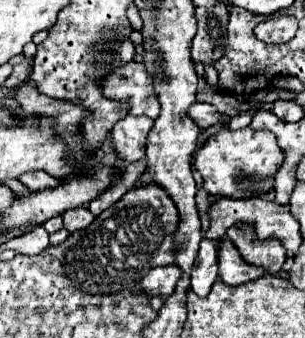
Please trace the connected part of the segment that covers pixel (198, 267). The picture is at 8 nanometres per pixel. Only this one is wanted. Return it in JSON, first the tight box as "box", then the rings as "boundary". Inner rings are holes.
{"box":[192,238,218,296],"boundary":[[[204,238],[200,242],[200,252],[192,268],[192,292],[198,296],[208,296],[216,280],[218,280],[218,242]]]}

